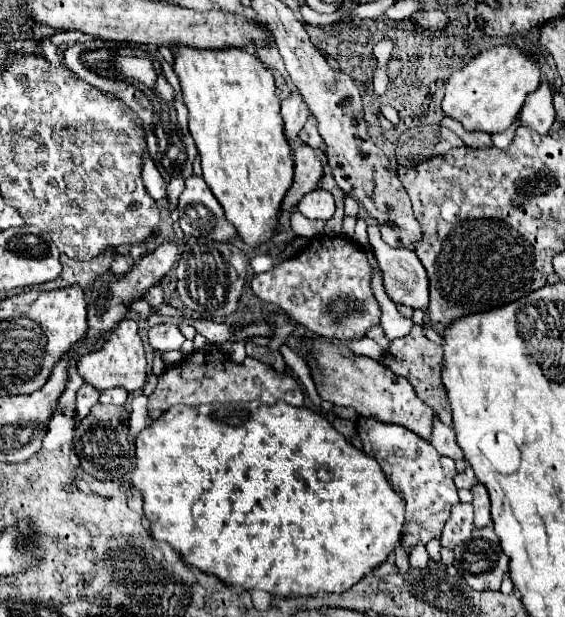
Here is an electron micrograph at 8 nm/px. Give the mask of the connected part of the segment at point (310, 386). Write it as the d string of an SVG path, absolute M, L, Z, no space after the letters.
M282 345L279 351L287 366L290 367L293 375L296 375L297 380L300 381L303 388L306 389L306 393L308 392L309 398L315 405L321 404L322 399L317 392L314 382L312 382L313 379L306 361L302 357L296 356L298 354L286 345Z

